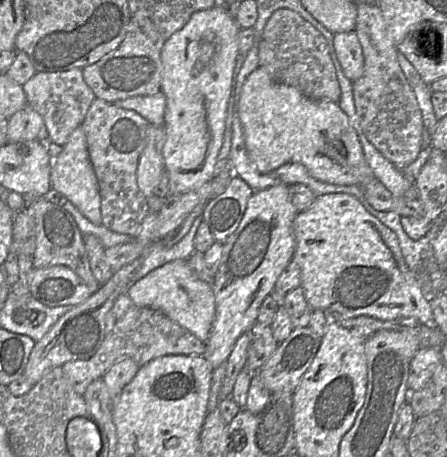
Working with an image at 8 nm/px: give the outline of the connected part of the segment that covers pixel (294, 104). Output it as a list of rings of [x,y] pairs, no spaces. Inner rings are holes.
[[[258,67],[242,86],[237,103],[237,115],[243,127],[248,156],[259,172],[267,173],[290,162],[300,163],[319,181],[359,186],[365,200],[378,211],[394,211],[400,216],[421,215],[422,202],[415,183],[402,196],[394,196],[374,176],[349,118],[337,102],[311,99],[295,87],[274,80],[265,68]]]

